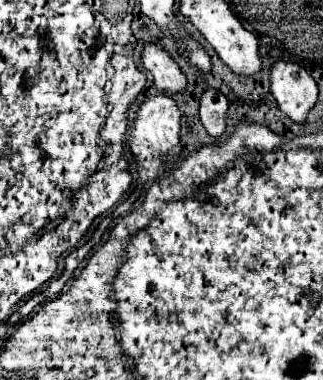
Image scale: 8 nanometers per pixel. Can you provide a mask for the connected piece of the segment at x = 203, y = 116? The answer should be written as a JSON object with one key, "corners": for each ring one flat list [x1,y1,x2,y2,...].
{"corners":[[214,88,204,90,204,94,200,96,198,116,200,116,200,122,210,136,218,138,218,136,224,134,226,110,228,110,228,100,226,100,224,94,220,94]]}

